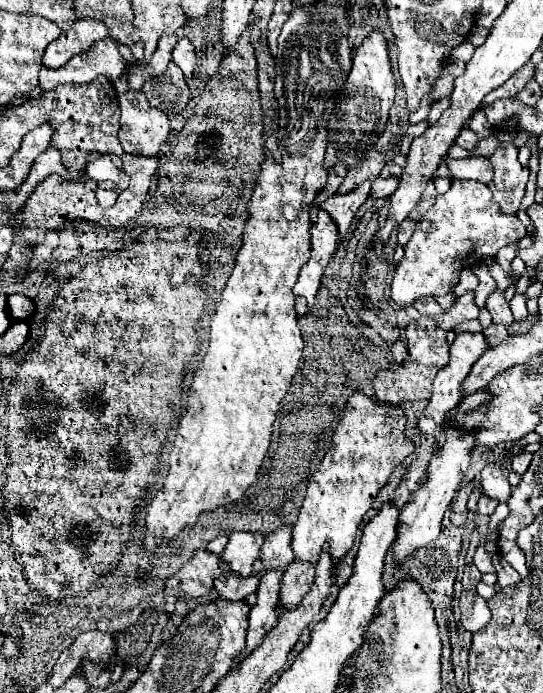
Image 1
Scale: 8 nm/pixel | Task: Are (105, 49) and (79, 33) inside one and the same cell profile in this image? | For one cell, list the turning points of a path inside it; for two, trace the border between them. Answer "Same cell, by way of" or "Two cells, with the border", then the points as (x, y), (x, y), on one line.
Two cells, with the border (43, 66), (51, 69), (61, 68), (74, 56), (81, 54), (83, 51), (89, 51), (90, 46), (109, 37)

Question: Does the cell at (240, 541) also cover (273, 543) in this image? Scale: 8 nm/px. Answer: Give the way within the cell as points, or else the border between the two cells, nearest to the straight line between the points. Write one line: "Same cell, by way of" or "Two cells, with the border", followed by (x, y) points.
Two cells, with the border (251, 575), (254, 562), (258, 559), (259, 551), (262, 547), (262, 544), (264, 543), (265, 538)

